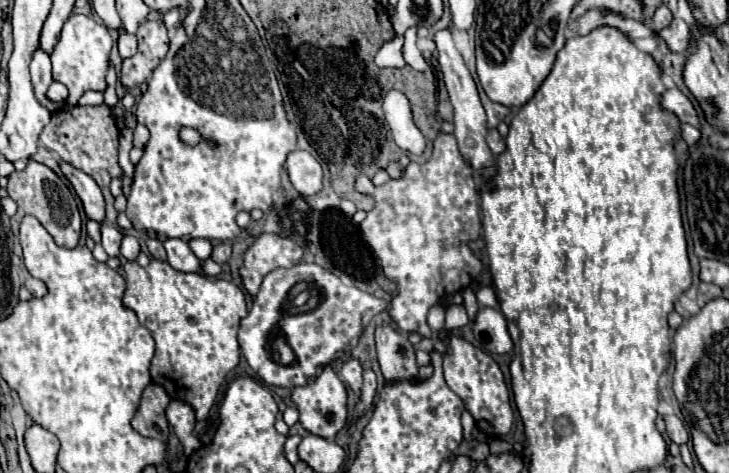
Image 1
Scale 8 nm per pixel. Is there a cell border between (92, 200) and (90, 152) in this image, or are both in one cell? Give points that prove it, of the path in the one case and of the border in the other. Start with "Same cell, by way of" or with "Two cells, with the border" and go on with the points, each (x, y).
Two cells, with the border (58, 159), (63, 159), (65, 162), (75, 166), (75, 168), (85, 172), (85, 174), (89, 174), (97, 182), (105, 199), (105, 221)

